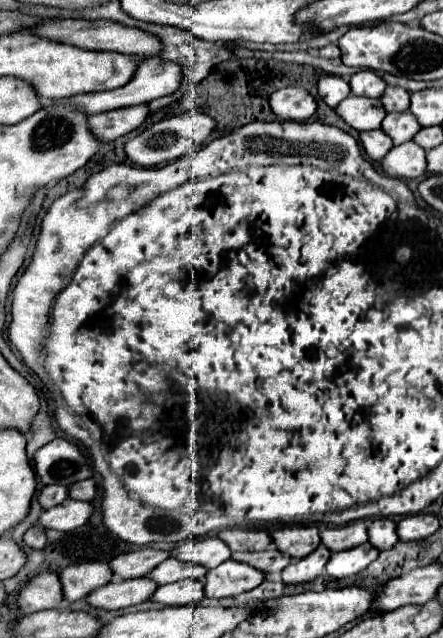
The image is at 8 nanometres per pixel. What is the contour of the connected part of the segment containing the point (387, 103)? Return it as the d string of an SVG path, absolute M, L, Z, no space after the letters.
M388 86L382 92L380 102L386 112L406 112L410 106L410 92L398 86Z

